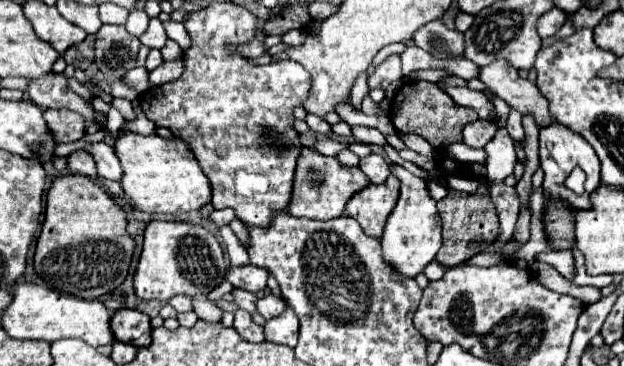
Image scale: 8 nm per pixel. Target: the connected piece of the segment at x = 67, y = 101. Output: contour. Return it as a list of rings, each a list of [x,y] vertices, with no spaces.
[[[46,74],[42,78],[36,78],[28,86],[30,100],[40,108],[68,108],[72,112],[82,114],[86,120],[92,120],[96,124],[102,124],[100,114],[76,92],[72,92],[62,76]]]

